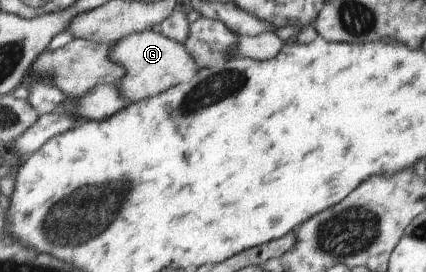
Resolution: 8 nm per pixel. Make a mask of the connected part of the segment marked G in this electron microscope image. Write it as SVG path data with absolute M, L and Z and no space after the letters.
M157 28L139 31L114 42L109 47L109 58L125 70L116 83L126 106L156 97L163 91L188 81L200 69L180 42L166 37Z

